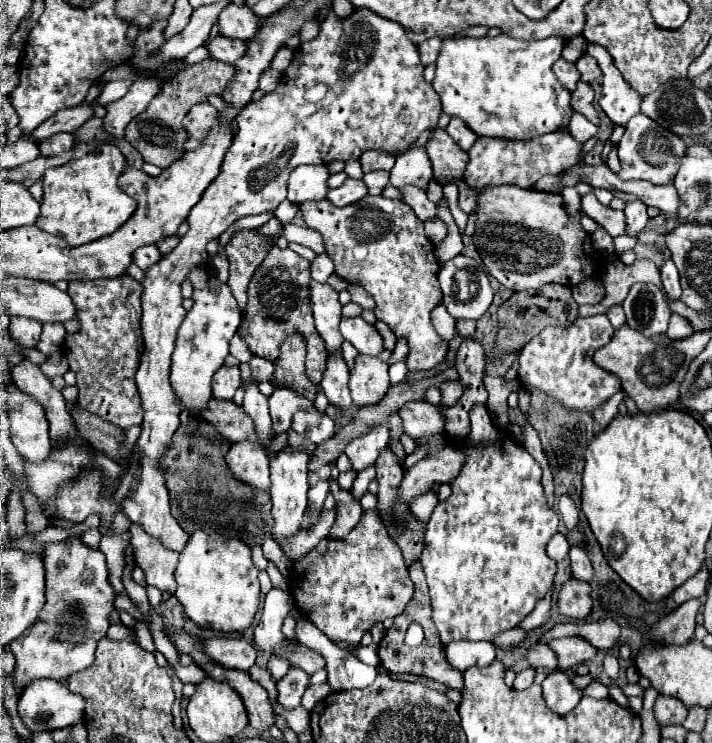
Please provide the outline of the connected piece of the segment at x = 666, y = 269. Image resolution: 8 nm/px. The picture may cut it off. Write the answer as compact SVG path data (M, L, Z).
M666 260L666 262L662 264L660 276L662 276L662 284L664 284L668 296L670 296L672 300L678 300L680 294L682 294L682 290L680 290L680 276L678 276L678 270L676 270L676 266L674 266L672 260Z

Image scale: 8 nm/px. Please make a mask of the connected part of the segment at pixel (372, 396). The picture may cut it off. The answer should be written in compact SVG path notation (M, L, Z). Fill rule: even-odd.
M358 354L354 368L350 372L350 392L354 404L356 406L376 404L376 400L382 398L388 386L390 386L388 364L378 358Z

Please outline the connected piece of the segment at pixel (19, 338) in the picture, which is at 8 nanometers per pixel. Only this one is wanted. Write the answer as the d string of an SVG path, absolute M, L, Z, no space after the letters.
M12 318L10 320L10 336L24 348L36 348L42 334L42 324L28 318Z

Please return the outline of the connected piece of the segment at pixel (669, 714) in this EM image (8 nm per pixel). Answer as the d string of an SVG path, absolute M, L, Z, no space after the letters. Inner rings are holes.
M660 694L654 704L654 714L656 714L656 720L660 726L668 726L668 724L682 724L688 710L686 710L684 702L680 702L678 698Z

